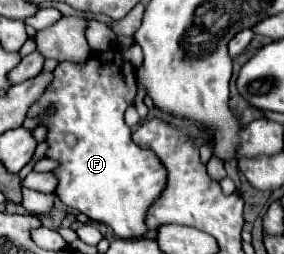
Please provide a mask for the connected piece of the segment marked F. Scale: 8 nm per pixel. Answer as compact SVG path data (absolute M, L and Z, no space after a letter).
M124 49L108 50L103 53L92 52L88 61L74 63L62 61L52 73L52 83L46 87L44 95L28 109L30 119L38 119L40 125L48 129L46 143L48 151L46 157L58 161L60 165L52 171L58 179L56 195L64 205L70 209L78 209L80 213L88 215L90 221L100 221L110 225L118 237L140 237L146 231L144 215L150 207L152 199L160 195L164 189L166 173L160 167L160 161L152 151L138 147L132 137L130 129L124 123L124 111L134 105L138 87L136 87L136 69L124 59Z

